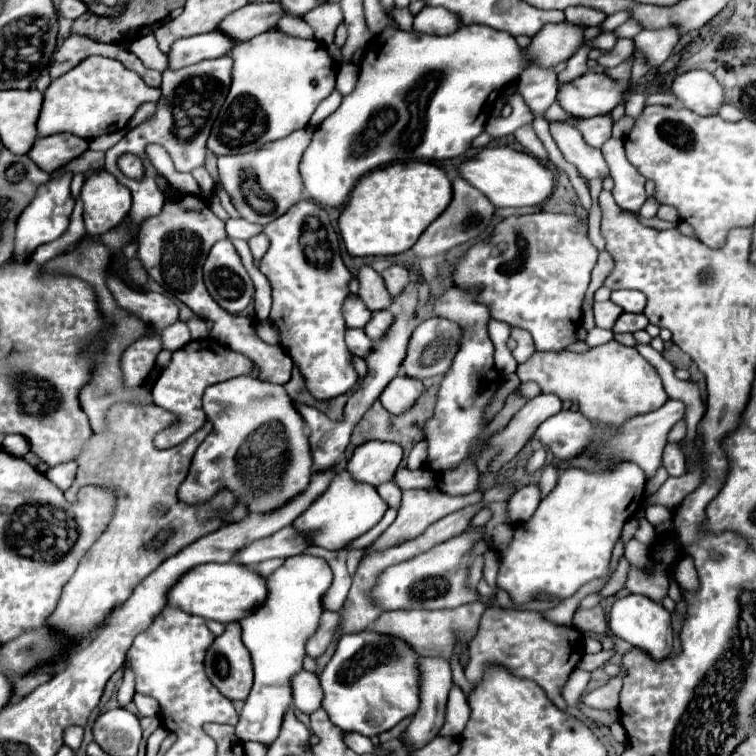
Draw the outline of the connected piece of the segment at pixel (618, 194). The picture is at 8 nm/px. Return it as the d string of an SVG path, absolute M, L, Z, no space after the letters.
M610 138L602 148L602 154L608 162L612 180L614 180L614 190L612 196L616 204L624 210L638 212L640 206L646 202L646 192L644 192L644 182L642 176L638 176L638 170L628 164L624 156L624 146L622 140Z

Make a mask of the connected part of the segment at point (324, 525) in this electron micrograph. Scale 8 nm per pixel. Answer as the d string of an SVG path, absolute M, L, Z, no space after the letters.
M342 470L334 476L330 488L306 512L302 512L292 526L298 528L298 532L306 532L312 546L322 546L326 550L342 550L346 548L346 544L376 526L386 510L388 506L374 486L356 482L346 470Z

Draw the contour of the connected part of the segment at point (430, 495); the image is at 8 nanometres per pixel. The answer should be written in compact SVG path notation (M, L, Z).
M404 490L402 492L402 504L398 508L398 518L394 520L394 524L376 540L376 548L382 550L382 548L390 548L390 546L396 546L396 544L402 544L402 540L412 540L416 536L420 536L430 524L434 524L436 520L440 520L442 516L450 514L450 512L456 512L464 506L477 504L482 500L482 493L467 494L463 496L452 496L452 494L446 494L444 490Z

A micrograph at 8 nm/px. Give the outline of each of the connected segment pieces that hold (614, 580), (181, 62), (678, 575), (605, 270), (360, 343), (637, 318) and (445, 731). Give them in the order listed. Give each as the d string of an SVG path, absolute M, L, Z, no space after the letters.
M629 563L628 566L617 566L615 574L613 574L606 585L598 591L599 595L602 597L608 597L623 589L629 566Z
M220 30L208 32L208 34L198 34L190 38L182 38L172 44L168 56L168 70L178 70L190 64L196 64L206 58L216 58L222 54L228 54L232 50L234 42L224 36Z
M682 556L680 562L674 566L674 578L678 582L678 586L686 592L694 592L694 588L698 588L698 574L694 568L694 562L690 560L690 556Z
M600 252L598 262L596 262L594 270L592 270L592 282L590 282L590 286L588 286L588 294L586 294L586 298L592 296L592 294L602 286L604 278L610 274L612 266L614 266L614 264L612 264L612 256L610 256L608 252Z
M348 328L346 330L346 346L348 346L348 350L352 354L366 356L372 350L374 342L364 334L364 330L360 330L360 328Z
M624 312L624 314L616 320L612 332L638 332L638 330L644 330L646 326L648 326L648 320L646 320L644 314Z
M458 684L452 686L450 696L448 696L448 706L446 706L446 720L440 728L440 736L460 736L466 722L470 718L470 708L466 702L466 694Z

